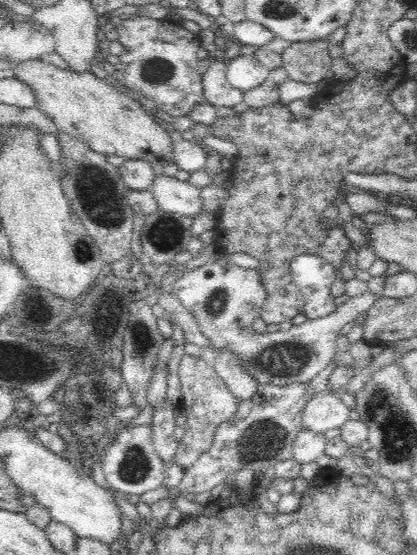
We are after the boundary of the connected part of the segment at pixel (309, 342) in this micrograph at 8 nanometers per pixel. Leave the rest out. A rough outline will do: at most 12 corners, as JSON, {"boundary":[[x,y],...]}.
{"boundary":[[222,258],[171,287],[215,348],[260,385],[308,383],[332,363],[368,291],[324,318],[260,335],[258,268]]}

